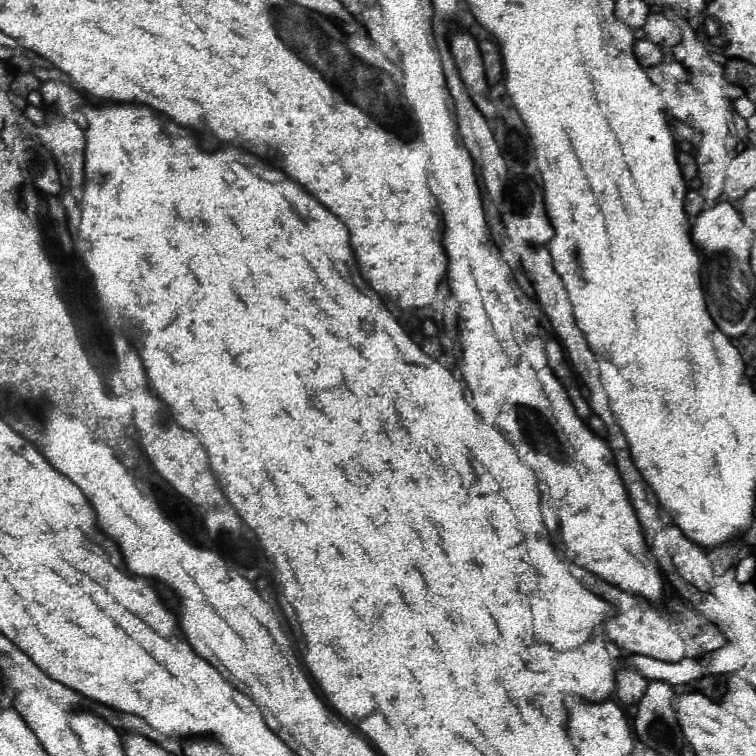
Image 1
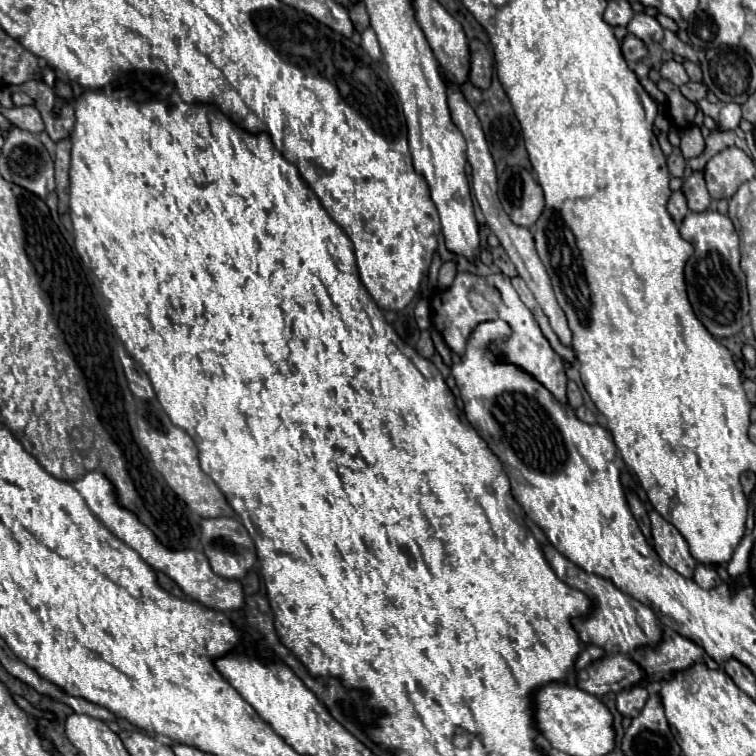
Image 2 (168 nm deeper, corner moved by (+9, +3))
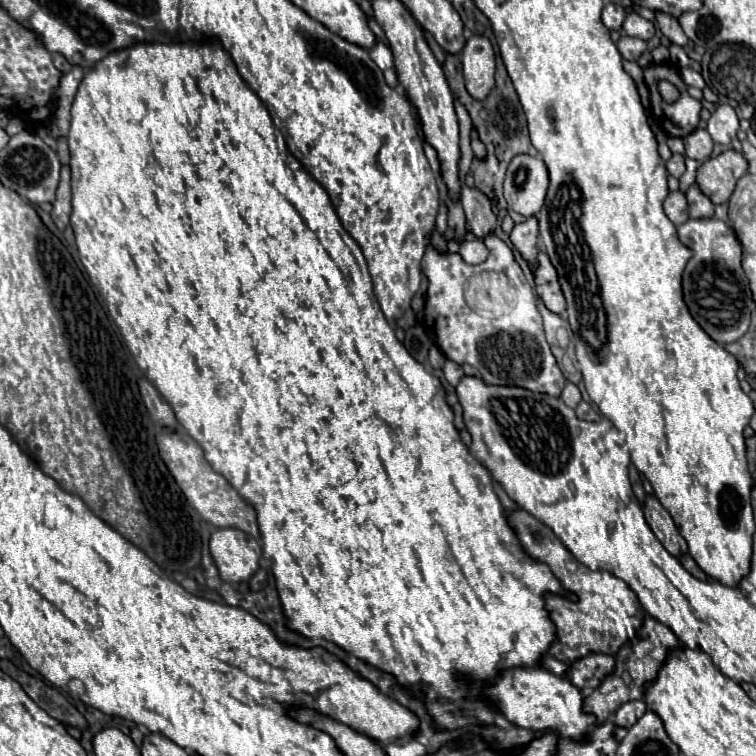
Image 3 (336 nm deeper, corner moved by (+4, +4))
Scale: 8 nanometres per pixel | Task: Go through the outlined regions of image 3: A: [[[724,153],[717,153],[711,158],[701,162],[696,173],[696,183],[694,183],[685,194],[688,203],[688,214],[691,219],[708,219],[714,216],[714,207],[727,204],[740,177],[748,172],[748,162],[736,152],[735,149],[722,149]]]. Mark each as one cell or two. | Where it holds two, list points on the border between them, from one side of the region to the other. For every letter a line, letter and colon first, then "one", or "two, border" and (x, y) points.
A: two, border (696, 182), (699, 189), (715, 205)

